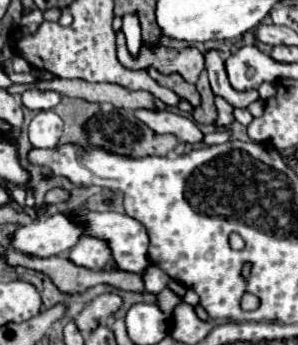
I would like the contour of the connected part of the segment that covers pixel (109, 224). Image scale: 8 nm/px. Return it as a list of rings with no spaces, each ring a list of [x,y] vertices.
[[[83,207],[71,209],[69,215],[73,217],[73,221],[83,225],[87,237],[101,239],[101,241],[105,241],[109,245],[111,255],[113,255],[113,259],[115,259],[115,263],[117,263],[117,267],[121,271],[143,273],[149,267],[149,261],[147,261],[147,245],[149,245],[147,231],[143,229],[143,225],[139,225],[139,221],[135,221],[135,219],[127,217],[127,215],[121,215],[121,213],[113,213],[113,211],[97,213],[97,211],[89,211],[89,209],[83,209]]]

